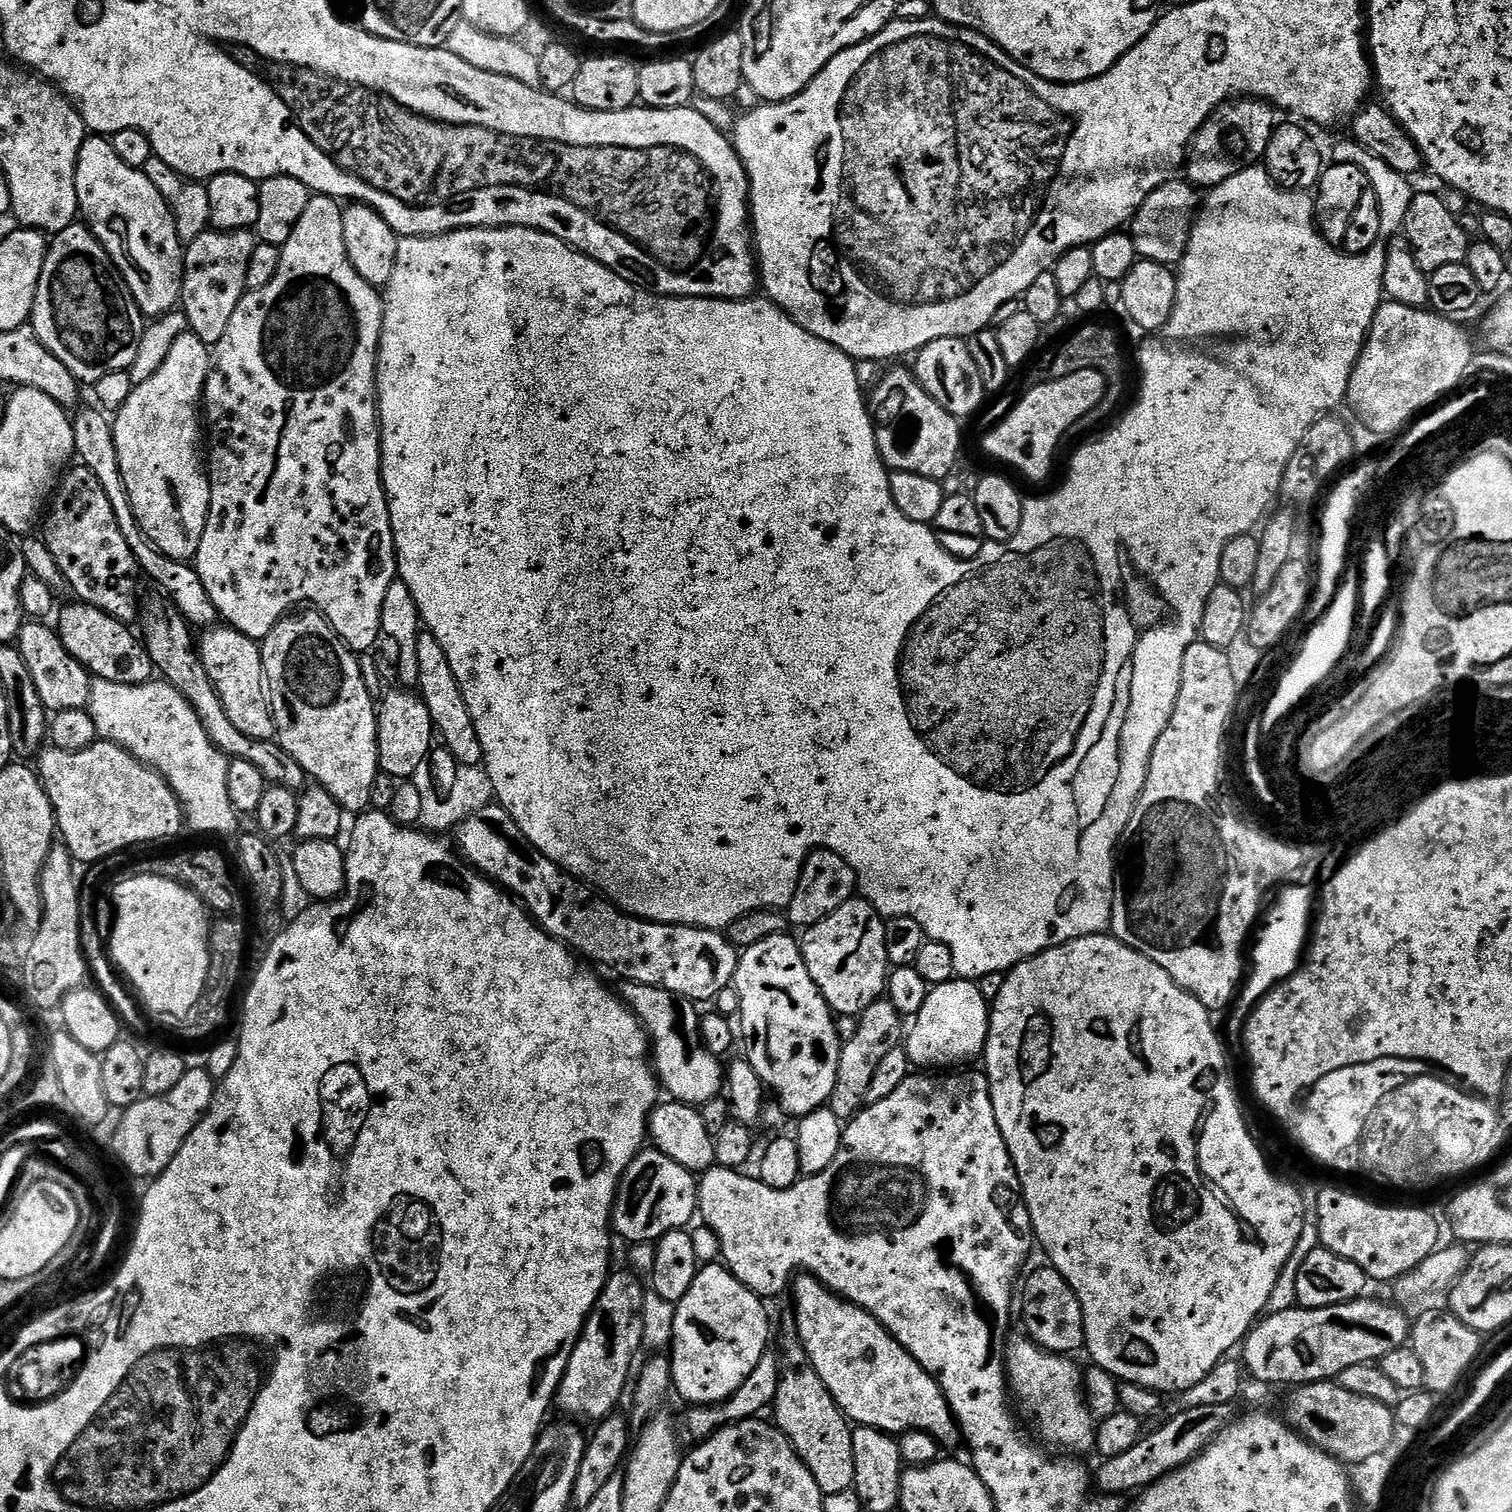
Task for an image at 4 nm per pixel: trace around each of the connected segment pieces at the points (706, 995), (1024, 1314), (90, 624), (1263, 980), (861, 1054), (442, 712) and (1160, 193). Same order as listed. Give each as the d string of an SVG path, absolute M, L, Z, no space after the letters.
M485 804L459 821L459 828L459 855L480 875L499 884L523 904L548 935L585 961L597 960L624 976L620 978L625 981L665 988L688 1002L712 1000L735 981L738 952L723 931L688 928L685 924L655 924L621 912L583 880L537 852L501 804Z
M1051 1266L1036 1268L1028 1276L1024 1284L1024 1293L1018 1296L1018 1316L1024 1319L1027 1339L1039 1345L1044 1351L1057 1354L1070 1354L1084 1348L1086 1326L1082 1314L1082 1302L1078 1302L1078 1294Z
M72 602L69 608L60 612L58 633L66 651L85 669L89 668L95 679L126 686L147 684L150 679L149 669L144 669L136 661L136 656L132 653L132 644L128 641L128 628L129 625L125 621L114 618L94 606Z
M1295 884L1279 889L1280 897L1273 902L1272 909L1270 904L1259 929L1260 937L1257 938L1256 945L1254 945L1255 940L1251 945L1250 971L1243 981L1242 991L1238 996L1241 1017L1251 1016L1252 1009L1264 999L1264 995L1272 991L1277 984L1287 980L1302 963L1306 945L1310 940L1310 925L1314 920L1314 896L1312 900L1312 892L1306 885Z
M886 998L875 1000L870 1006L866 1006L864 1012L861 1012L855 1021L856 1029L852 1032L852 1037L845 1039L840 1046L840 1057L838 1058L838 1076L834 1078L834 1094L830 1094L826 1107L833 1112L842 1122L847 1122L852 1117L859 1114L860 1109L865 1107L870 1090L870 1078L874 1078L874 1070L878 1070L878 1062L886 1058L886 1054L891 1048L899 1048L902 1044L902 1037L905 1035L905 1025L902 1023L902 1017L898 1010Z
M427 630L421 631L417 638L418 670L420 671L419 695L424 705L430 710L432 727L444 739L448 752L457 761L457 765L475 768L484 759L482 742L478 742L478 734L474 730L474 718L470 718L470 710L466 710L466 702L462 698L462 690L454 678L454 670L450 670L450 662L442 646Z
M1169 178L1162 186L1158 186L1158 190L1154 190L1150 198L1142 202L1142 206L1130 221L1134 250L1141 260L1176 266L1186 250L1192 221L1195 220L1198 211L1198 192L1187 179L1176 179Z

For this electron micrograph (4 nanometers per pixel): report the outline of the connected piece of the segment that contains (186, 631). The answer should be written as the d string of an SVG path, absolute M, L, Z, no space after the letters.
M152 590L149 596L147 593L141 599L138 613L139 624L141 630L144 631L144 648L148 651L149 658L152 659L151 667L153 669L156 667L161 672L157 673L163 677L166 683L174 686L174 690L178 690L178 694L182 694L182 698L186 698L186 702L190 702L190 706L198 714L210 742L214 742L218 751L223 752L229 758L254 762L254 766L258 766L258 770L262 770L264 779L269 785L293 790L305 787L306 777L302 766L298 766L298 762L294 762L294 758L290 758L290 754L286 754L286 750L280 747L279 743L250 738L246 734L242 734L242 730L238 730L238 726L234 726L234 722L230 722L220 701L218 690L214 686L214 682L210 682L210 674L206 674L206 666L202 666L200 661L198 644L194 636L192 640L193 626L164 592Z

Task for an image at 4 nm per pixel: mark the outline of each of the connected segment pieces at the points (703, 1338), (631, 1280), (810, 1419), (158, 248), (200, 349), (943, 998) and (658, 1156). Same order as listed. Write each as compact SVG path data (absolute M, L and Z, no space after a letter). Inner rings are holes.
M705 1263L697 1271L686 1298L676 1305L670 1345L675 1394L692 1406L720 1404L735 1394L770 1348L764 1304L723 1263Z
M613 1271L609 1275L598 1302L584 1324L584 1331L576 1339L564 1376L556 1389L554 1404L564 1411L565 1417L580 1422L599 1422L617 1411L616 1403L623 1392L625 1395L633 1375L632 1363L636 1360L636 1351L642 1348L644 1341L645 1291L645 1285L642 1286L630 1272Z
M788 1322L784 1332L788 1337L784 1340L782 1351L782 1371L774 1401L774 1423L792 1443L810 1474L814 1474L814 1482L818 1482L825 1496L842 1494L854 1485L853 1425L838 1402L834 1402L830 1390L826 1390L826 1382L818 1378L809 1364L808 1356L796 1337L795 1323Z
M92 134L85 139L78 154L76 193L83 223L95 234L122 274L145 317L165 316L173 311L180 303L185 245L158 186L154 186L141 169L126 166L126 162L114 154L111 139Z
M191 330L183 332L174 342L174 346L170 346L170 354L166 354L166 362L162 362L162 366L158 366L158 372L150 378L146 378L146 382L133 387L130 398L126 398L126 402L120 407L119 412L115 413L112 425L112 433L116 439L116 449L118 450L118 466L121 467L122 482L125 483L130 506L133 507L133 513L136 515L141 530L162 554L168 555L170 559L185 562L191 561L195 557L198 542L202 542L202 530L206 530L206 518L210 506L210 482L206 471L206 460L202 455L202 440L200 444L200 432L202 436L202 412L200 407L204 394L204 383L211 365L212 357L209 345L204 344L202 338L198 338Z
M953 978L929 989L922 1010L904 1038L909 1063L920 1070L960 1068L983 1055L988 1040L990 1004L975 981Z
M645 1147L639 1154L633 1156L624 1175L620 1178L620 1187L616 1189L616 1201L612 1204L610 1227L613 1233L619 1239L621 1236L622 1239L629 1240L632 1244L644 1244L647 1240L649 1242L659 1240L667 1232L679 1232L687 1229L688 1223L692 1219L695 1221L698 1216L697 1183L697 1177L686 1166L682 1166L678 1162L674 1162L674 1158L656 1151L655 1147Z

